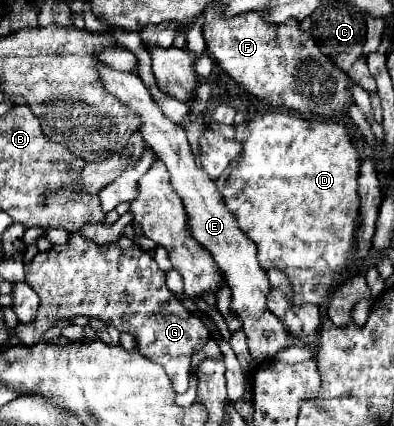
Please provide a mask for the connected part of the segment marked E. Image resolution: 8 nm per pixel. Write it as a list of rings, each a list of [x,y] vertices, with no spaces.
[[[101,67],[101,81],[105,83],[107,91],[113,91],[113,95],[117,95],[117,99],[123,99],[123,103],[129,105],[141,117],[139,131],[141,131],[145,143],[155,151],[155,155],[169,169],[173,189],[181,197],[183,207],[189,215],[189,225],[191,225],[193,237],[203,247],[209,247],[219,269],[225,273],[227,285],[233,293],[231,311],[243,321],[243,331],[247,335],[247,345],[249,345],[251,357],[257,361],[273,359],[281,349],[285,349],[293,343],[293,337],[285,331],[283,323],[265,305],[267,295],[269,295],[269,279],[267,279],[267,273],[261,271],[261,267],[257,263],[255,243],[249,241],[249,237],[237,225],[235,215],[227,209],[221,193],[217,191],[215,181],[205,173],[205,169],[201,169],[195,163],[195,155],[193,155],[193,149],[187,141],[183,127],[163,115],[159,105],[153,103],[151,93],[143,85],[143,81],[135,73],[115,71],[109,67]]]

